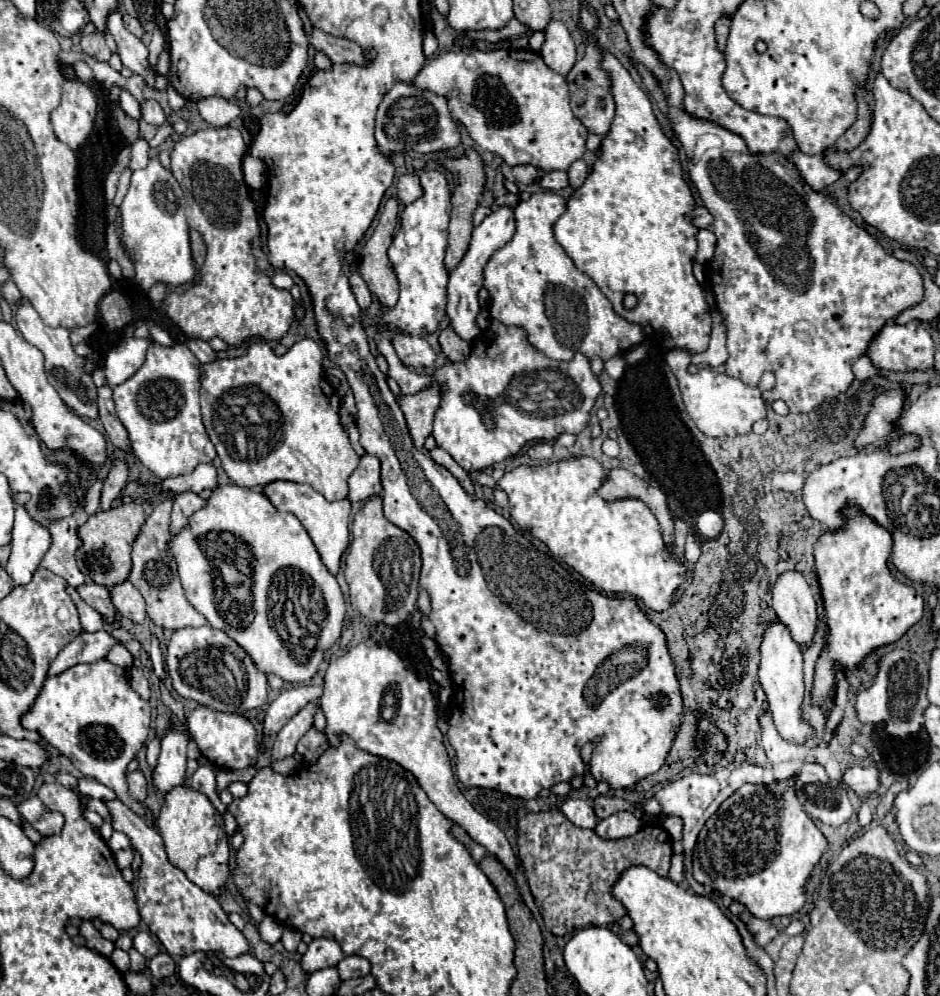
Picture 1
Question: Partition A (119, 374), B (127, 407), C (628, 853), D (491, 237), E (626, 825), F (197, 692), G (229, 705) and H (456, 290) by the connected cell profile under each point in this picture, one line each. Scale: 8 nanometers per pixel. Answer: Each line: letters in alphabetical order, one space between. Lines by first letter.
A
B
C
D H
E
F G

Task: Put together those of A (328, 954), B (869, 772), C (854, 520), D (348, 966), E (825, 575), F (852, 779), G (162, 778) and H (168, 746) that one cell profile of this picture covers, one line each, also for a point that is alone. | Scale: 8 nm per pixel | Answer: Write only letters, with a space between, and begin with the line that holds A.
A
B F
C E
D
G H

